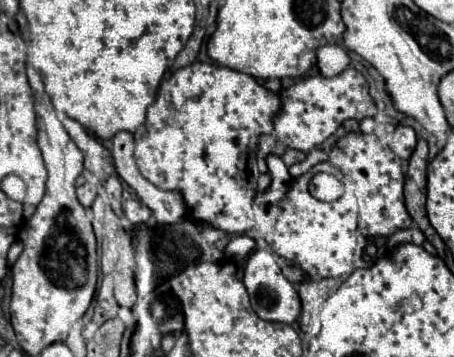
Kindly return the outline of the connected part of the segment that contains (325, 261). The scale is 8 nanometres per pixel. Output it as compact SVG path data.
M302 174L294 178L294 184L288 190L288 202L292 202L294 213L274 206L264 208L254 205L259 222L264 226L266 242L272 252L280 258L286 258L298 264L312 280L322 278L344 278L352 270L368 268L370 263L363 260L366 245L370 242L357 228L358 206L353 195L345 194L334 202L320 202L308 192L308 182L314 174Z

